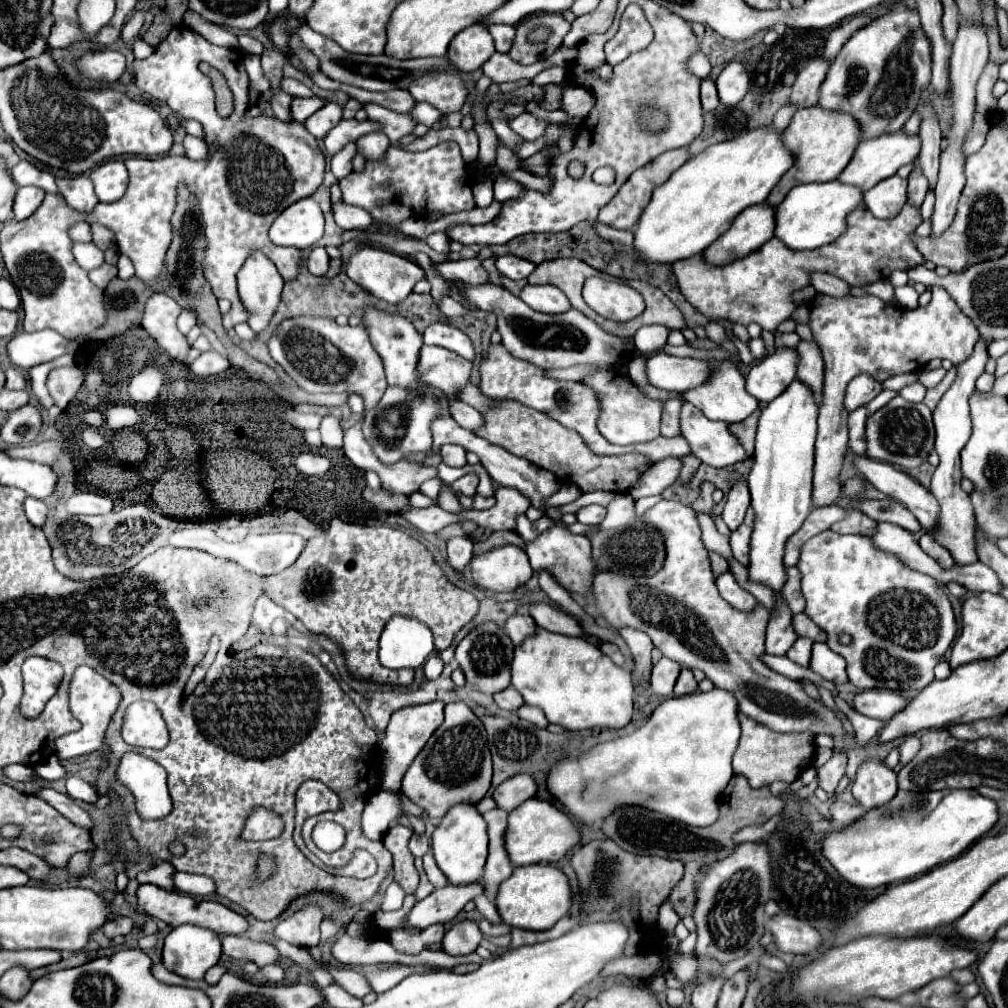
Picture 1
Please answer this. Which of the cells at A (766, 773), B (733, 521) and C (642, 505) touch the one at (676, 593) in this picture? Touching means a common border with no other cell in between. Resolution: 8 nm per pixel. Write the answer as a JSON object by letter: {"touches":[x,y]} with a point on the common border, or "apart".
{"A":{"touches":[772,728]},"B":"apart","C":{"touches":[650,506]}}

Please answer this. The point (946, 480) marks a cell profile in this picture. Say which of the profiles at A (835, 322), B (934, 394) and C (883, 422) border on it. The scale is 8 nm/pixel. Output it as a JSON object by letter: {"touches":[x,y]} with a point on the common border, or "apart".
{"A":{"touches":[970,354]},"B":{"touches":[941,397]},"C":{"touches":[934,429]}}

